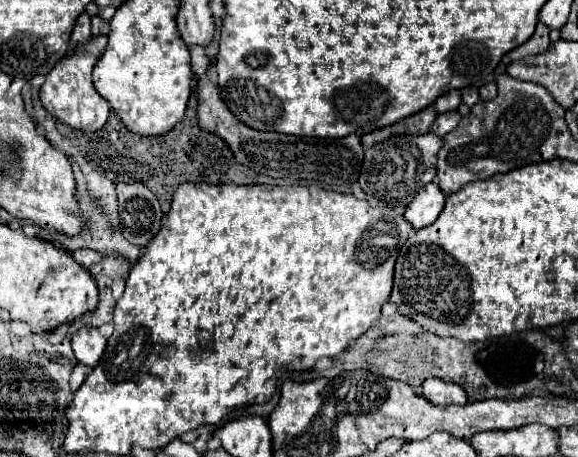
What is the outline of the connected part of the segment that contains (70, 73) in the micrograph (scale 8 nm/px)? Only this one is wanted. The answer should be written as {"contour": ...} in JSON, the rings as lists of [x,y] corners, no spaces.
{"contour":[[[93,37],[87,41],[87,45],[83,45],[81,49],[77,49],[77,53],[73,53],[71,57],[63,57],[63,61],[59,61],[47,75],[39,99],[43,103],[43,107],[47,109],[47,113],[51,113],[55,119],[59,119],[61,123],[73,127],[73,129],[81,129],[81,131],[99,131],[105,127],[107,117],[109,117],[109,103],[95,91],[93,81],[91,81],[91,71],[97,63],[97,59],[103,55],[103,49],[107,47],[107,37]]]}

